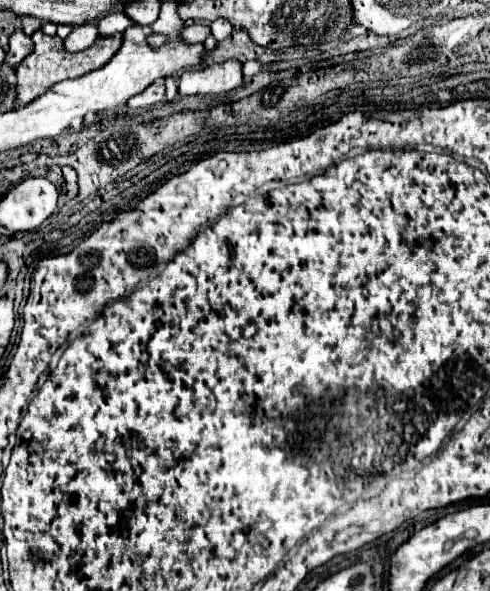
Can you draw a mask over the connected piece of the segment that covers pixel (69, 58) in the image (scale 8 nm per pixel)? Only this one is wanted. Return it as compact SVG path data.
M36 31L32 35L34 51L16 67L16 77L18 77L18 83L16 83L18 103L20 105L28 105L30 101L34 101L42 93L46 93L54 83L60 83L62 79L80 77L80 75L90 73L90 71L94 71L98 67L104 67L116 55L116 51L120 49L122 39L124 39L122 33L110 35L110 37L98 37L88 49L78 51L78 53L68 53L68 51L64 51L64 41L60 37L56 37L56 35L48 37L42 31Z

